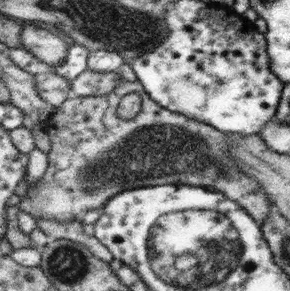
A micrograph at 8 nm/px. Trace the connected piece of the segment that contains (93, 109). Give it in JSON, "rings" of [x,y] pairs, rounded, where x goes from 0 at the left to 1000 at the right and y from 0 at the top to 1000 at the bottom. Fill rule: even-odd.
{"rings":[[[417,275],[407,292],[372,326],[248,330],[148,419],[152,454],[172,488],[159,529],[166,567],[131,622],[97,632],[86,674],[72,677],[59,701],[62,722],[103,735],[121,756],[155,749],[234,763],[272,753],[300,722],[348,718],[379,680],[428,653],[541,636],[666,632],[772,663],[790,687],[859,729],[886,756],[886,770],[903,766],[917,735],[941,722],[941,701],[924,691],[890,625],[838,598],[821,564],[786,533],[786,495],[800,481],[786,481],[783,457],[541,361],[472,275]],[[452,320],[483,333],[483,375],[459,409],[431,412],[407,395],[407,371],[417,344]]]}

